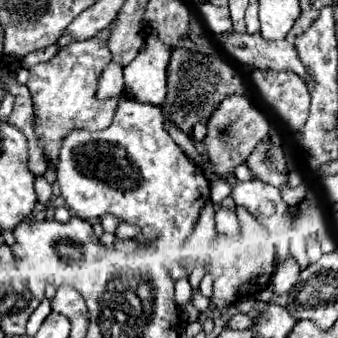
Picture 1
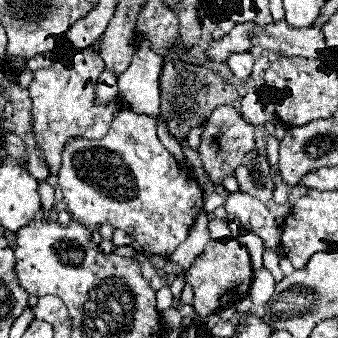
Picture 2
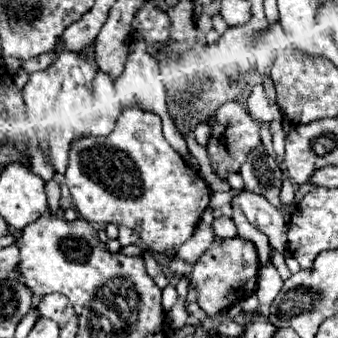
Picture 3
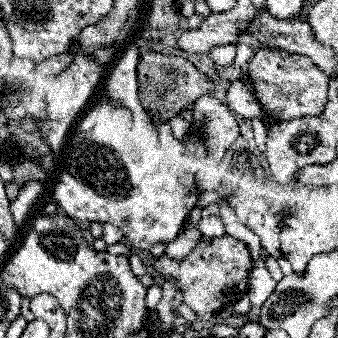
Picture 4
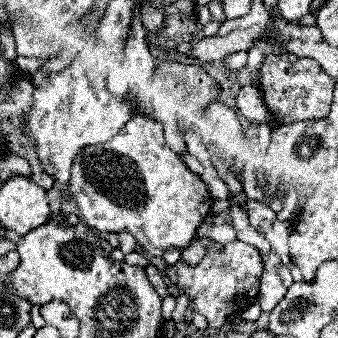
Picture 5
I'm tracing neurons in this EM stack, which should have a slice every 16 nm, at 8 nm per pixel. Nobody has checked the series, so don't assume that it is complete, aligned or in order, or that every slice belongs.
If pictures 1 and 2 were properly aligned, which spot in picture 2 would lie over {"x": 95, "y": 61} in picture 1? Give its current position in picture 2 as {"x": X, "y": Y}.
{"x": 90, "y": 69}

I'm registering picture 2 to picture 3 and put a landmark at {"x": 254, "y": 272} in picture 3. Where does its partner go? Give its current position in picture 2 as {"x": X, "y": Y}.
{"x": 248, "y": 274}

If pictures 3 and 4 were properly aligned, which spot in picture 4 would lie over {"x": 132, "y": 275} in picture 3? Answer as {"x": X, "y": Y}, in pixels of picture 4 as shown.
{"x": 117, "y": 272}

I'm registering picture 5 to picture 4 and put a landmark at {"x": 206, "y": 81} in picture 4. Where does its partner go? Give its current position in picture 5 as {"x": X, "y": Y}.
{"x": 217, "y": 87}

